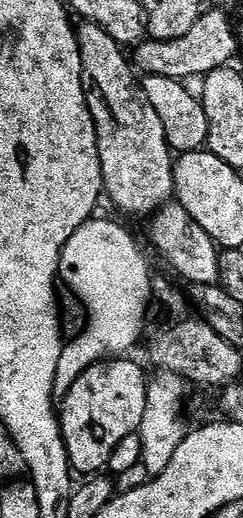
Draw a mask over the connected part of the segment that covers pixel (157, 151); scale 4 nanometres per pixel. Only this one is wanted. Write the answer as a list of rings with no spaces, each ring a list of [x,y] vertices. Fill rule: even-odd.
[[[94,23],[83,25],[80,37],[80,53],[87,77],[96,83],[116,129],[112,132],[112,145],[102,152],[104,185],[107,199],[116,204],[128,204],[138,215],[155,214],[169,203],[176,191],[174,151],[168,144],[164,117],[156,107],[153,97],[136,81],[133,61],[129,53],[104,28]]]

